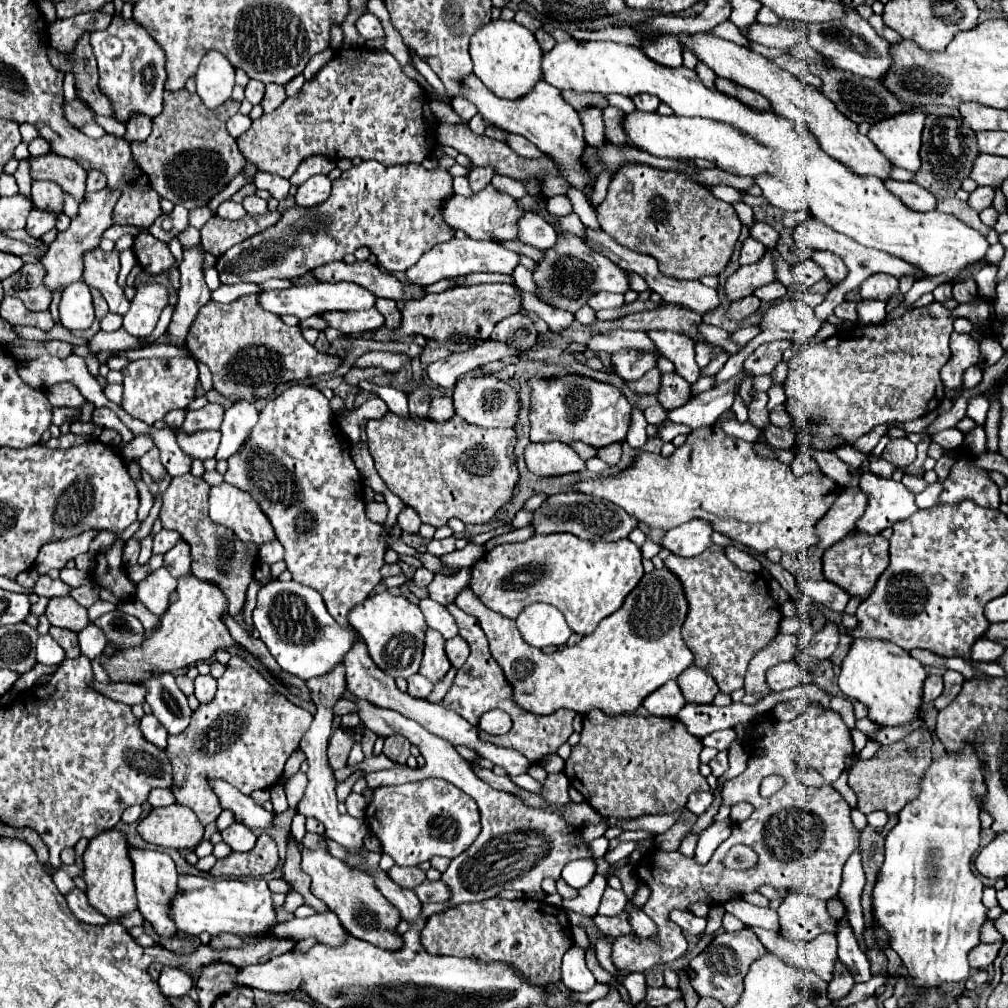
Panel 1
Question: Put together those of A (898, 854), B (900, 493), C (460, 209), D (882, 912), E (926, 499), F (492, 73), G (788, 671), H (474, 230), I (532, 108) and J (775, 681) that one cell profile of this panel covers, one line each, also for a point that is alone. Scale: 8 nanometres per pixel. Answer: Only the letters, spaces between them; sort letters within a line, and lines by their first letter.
A D
B
C H
E
F
G J
I

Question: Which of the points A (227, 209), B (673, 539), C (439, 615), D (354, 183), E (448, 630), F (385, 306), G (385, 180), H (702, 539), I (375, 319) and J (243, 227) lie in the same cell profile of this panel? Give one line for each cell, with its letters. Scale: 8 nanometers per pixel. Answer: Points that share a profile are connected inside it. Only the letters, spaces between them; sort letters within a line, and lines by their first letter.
A
B H
C E
D G
F
I
J

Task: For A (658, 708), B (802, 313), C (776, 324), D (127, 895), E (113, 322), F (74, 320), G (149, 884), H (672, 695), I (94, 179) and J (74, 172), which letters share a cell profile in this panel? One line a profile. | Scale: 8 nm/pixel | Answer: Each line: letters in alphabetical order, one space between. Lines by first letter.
A H
B C
D
E
F
G
I
J

